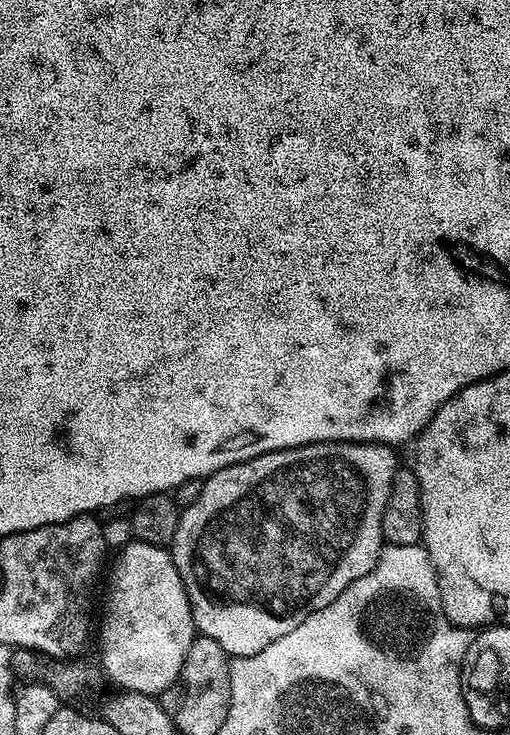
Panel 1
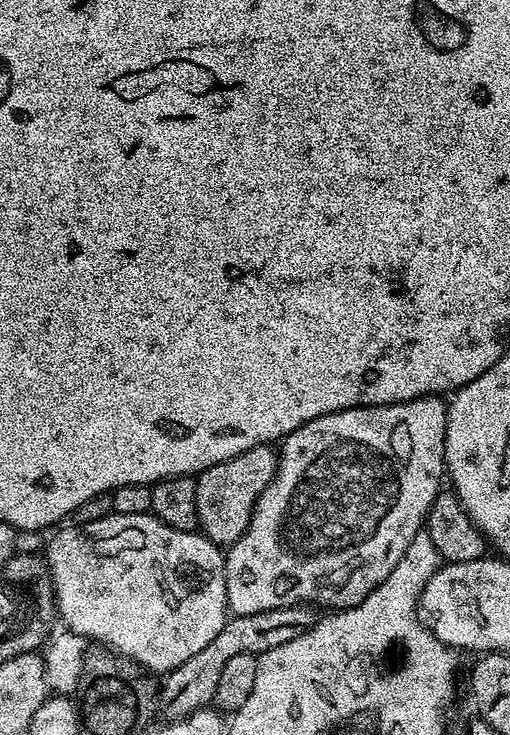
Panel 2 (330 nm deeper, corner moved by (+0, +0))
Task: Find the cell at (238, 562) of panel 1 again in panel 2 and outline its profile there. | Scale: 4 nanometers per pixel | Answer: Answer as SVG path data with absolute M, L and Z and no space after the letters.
M433 394L420 396L417 400L401 404L383 404L382 406L331 412L298 426L298 430L285 436L278 448L274 478L266 486L266 490L262 490L252 511L248 529L244 531L242 538L238 538L238 542L230 545L224 558L229 613L232 616L262 614L266 610L289 608L295 604L305 606L325 604L328 607L325 609L343 610L360 604L379 584L386 582L386 578L390 578L390 570L394 570L394 566L398 566L402 554L406 554L406 546L410 546L414 534L418 534L425 527L425 520L431 504L442 491L440 479L443 481L446 476L444 439L446 438L447 417L447 403L439 395Z

